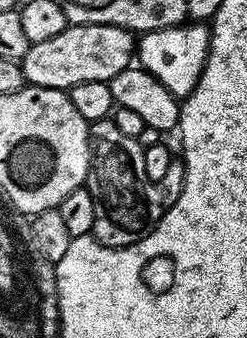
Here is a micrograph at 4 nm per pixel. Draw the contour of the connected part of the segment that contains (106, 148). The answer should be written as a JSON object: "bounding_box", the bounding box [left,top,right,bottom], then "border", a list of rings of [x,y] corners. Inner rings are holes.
{"bounding_box":[87,119,185,249],"border":[[[111,119],[90,124],[89,152],[91,164],[87,188],[95,203],[92,236],[97,238],[100,245],[126,249],[146,237],[173,206],[175,199],[179,199],[185,182],[184,164],[174,164],[172,173],[163,175],[161,181],[147,179],[147,171],[143,171],[144,149],[135,137],[123,135],[123,131],[119,131]]]}

